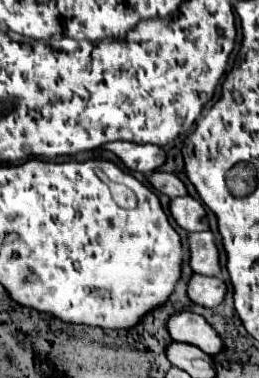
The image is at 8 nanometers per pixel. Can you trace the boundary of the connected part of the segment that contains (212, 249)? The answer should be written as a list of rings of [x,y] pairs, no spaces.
[[[211,231],[189,233],[189,267],[193,273],[213,277],[219,273],[219,255]]]

